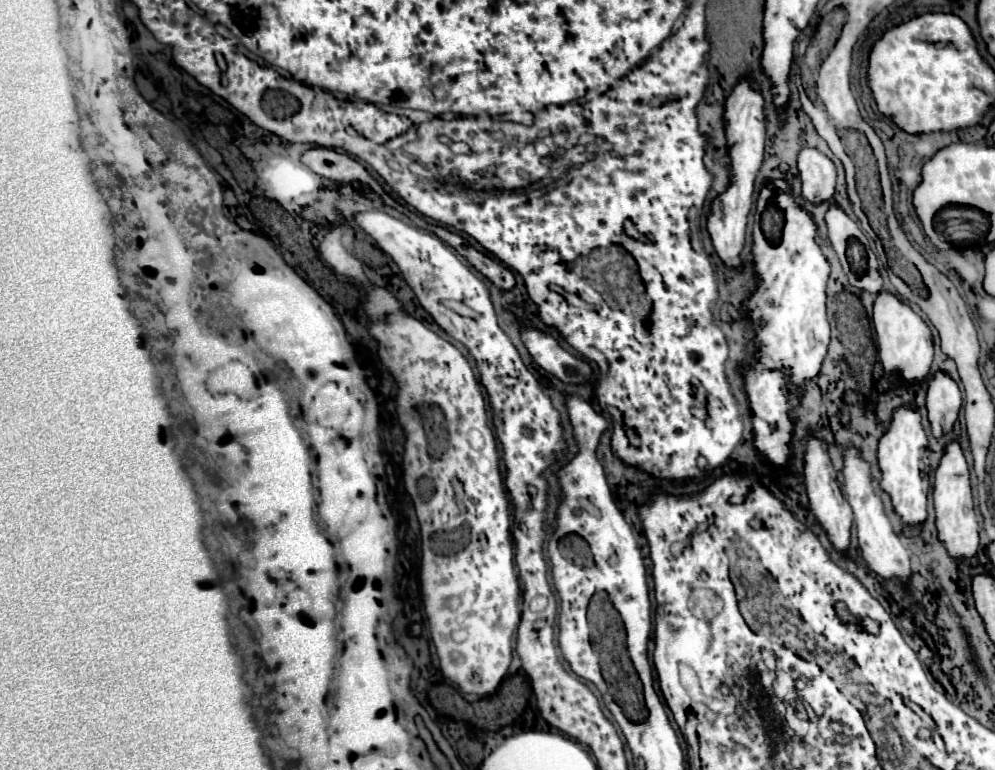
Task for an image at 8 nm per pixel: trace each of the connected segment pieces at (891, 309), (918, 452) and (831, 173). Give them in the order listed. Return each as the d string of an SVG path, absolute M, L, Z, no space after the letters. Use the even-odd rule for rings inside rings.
M880 290L880 294L876 294L874 298L872 322L878 336L878 348L880 348L884 370L890 372L892 378L896 378L896 372L898 372L906 382L918 382L926 378L926 374L930 372L932 356L934 356L934 340L922 316L914 312L906 302L902 302L892 292Z
M902 404L892 410L892 422L886 434L880 438L878 464L882 470L882 488L892 496L894 510L906 524L922 524L926 520L926 494L928 482L928 438L922 428L922 416L910 404Z
M802 148L798 154L798 170L802 180L802 194L810 202L830 200L836 186L836 168L816 148Z

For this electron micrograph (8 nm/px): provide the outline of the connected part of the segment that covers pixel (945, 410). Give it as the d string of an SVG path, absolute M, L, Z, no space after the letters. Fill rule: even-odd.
M938 370L928 386L926 396L928 420L932 424L934 436L942 436L952 430L960 406L962 406L962 394L958 384L946 372Z

